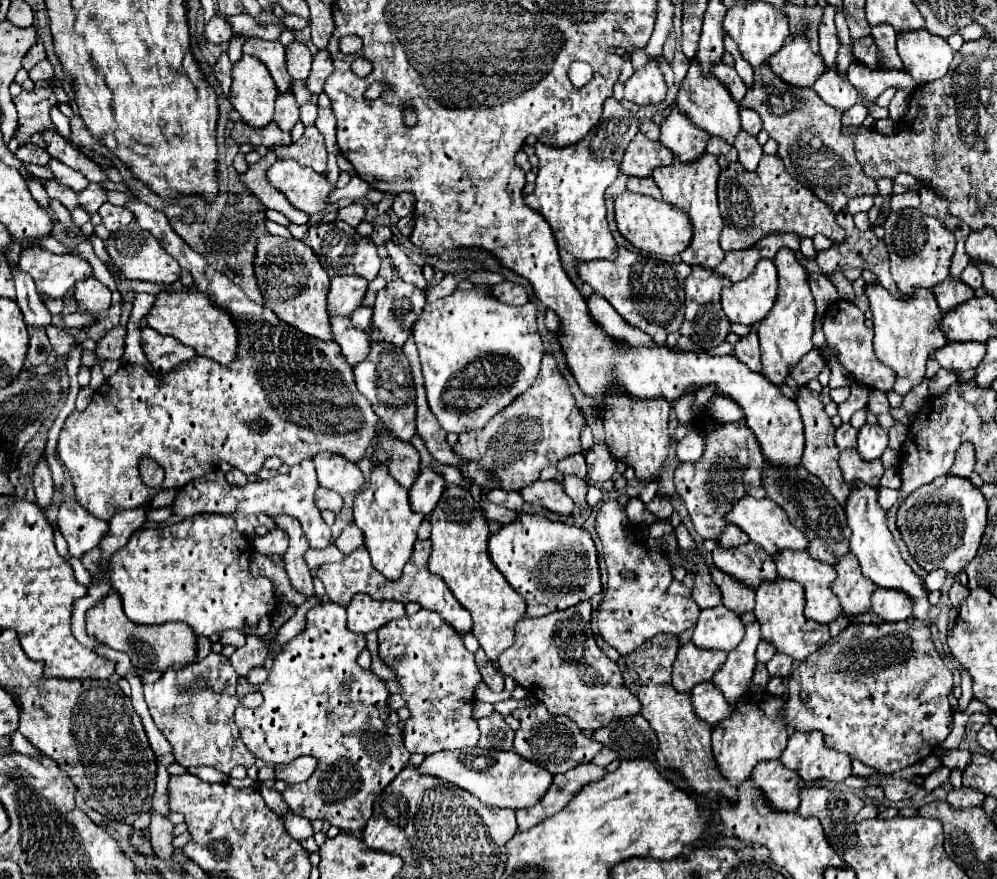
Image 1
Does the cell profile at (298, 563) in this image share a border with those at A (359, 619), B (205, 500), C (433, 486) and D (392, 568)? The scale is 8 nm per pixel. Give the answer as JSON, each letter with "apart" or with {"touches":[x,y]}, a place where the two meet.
{"A":"apart","B":{"touches":[299,523]},"C":"apart","D":"apart"}

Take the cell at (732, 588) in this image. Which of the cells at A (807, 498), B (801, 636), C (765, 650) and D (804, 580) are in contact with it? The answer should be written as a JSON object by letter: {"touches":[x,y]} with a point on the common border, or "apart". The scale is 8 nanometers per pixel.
{"A":"apart","B":{"touches":[754,601]},"C":"apart","D":"apart"}

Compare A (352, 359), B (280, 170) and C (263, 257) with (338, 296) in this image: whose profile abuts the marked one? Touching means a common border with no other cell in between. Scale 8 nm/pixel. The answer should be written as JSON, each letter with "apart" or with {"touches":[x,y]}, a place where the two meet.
{"A":{"touches":[339,315]},"B":"apart","C":{"touches":[327,296]}}

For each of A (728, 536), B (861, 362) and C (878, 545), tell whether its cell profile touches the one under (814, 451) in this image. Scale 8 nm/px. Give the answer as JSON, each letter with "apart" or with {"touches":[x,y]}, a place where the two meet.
{"A":"apart","B":"apart","C":{"touches":[848,497]}}

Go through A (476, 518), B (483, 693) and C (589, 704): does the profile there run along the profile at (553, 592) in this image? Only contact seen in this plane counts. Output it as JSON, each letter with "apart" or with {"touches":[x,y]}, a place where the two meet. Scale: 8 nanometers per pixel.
{"A":{"touches":[505,577]},"B":"apart","C":{"touches":[557,610]}}

